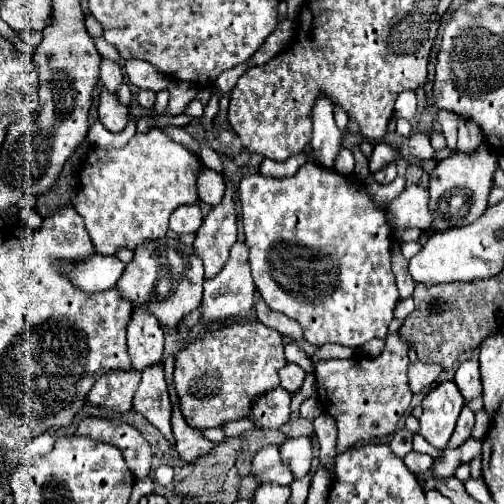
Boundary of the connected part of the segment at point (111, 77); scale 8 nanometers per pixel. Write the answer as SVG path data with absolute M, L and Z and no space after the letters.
M102 60L102 64L100 64L100 84L106 90L110 90L112 94L116 94L122 82L124 82L124 78L122 78L120 66L112 60Z

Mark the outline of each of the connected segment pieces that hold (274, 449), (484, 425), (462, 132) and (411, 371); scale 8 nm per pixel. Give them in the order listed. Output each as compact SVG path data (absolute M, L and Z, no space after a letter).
M266 446L258 450L252 458L252 472L260 484L290 484L292 472L280 462L278 446Z
M480 412L480 414L476 414L476 426L474 426L474 430L472 430L472 436L474 438L484 438L484 434L488 432L488 426L490 424L490 420L488 420L488 414L486 412Z
M462 118L460 126L458 126L458 152L470 154L476 148L480 148L480 142L484 142L484 140L482 140L482 132L480 132L478 124Z
M416 362L410 364L408 368L408 378L410 378L410 388L412 392L416 390L424 390L430 382L434 382L440 376L442 368L438 364L424 364L424 362Z

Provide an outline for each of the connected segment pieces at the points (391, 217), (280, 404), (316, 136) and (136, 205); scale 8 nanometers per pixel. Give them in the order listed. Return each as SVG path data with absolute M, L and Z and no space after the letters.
M406 184L404 190L386 206L386 218L398 242L398 232L406 228L430 228L428 192L420 186Z
M278 386L274 392L258 396L250 408L250 420L258 430L278 430L290 420L290 392Z
M320 96L316 100L312 120L314 120L314 130L312 130L312 158L318 166L334 170L336 156L340 150L344 150L344 134L338 130L332 114L332 102L326 96Z
M148 130L120 150L90 150L80 172L80 192L72 206L84 218L94 248L100 254L116 254L118 248L136 248L150 238L162 238L168 232L170 214L184 204L198 204L196 180L204 164L200 156L174 142L164 130Z

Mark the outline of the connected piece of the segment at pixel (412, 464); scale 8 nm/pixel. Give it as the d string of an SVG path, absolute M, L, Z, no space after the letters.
M412 450L403 459L404 463L412 472L422 474L430 469L433 459L430 455Z

